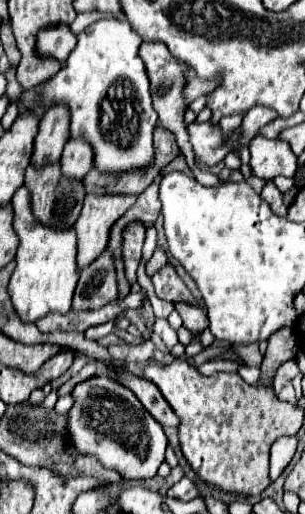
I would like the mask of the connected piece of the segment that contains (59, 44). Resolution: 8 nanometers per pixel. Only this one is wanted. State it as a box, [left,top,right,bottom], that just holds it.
[35,24,77,62]

